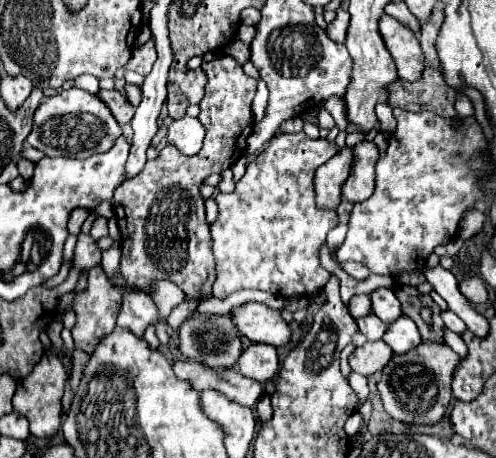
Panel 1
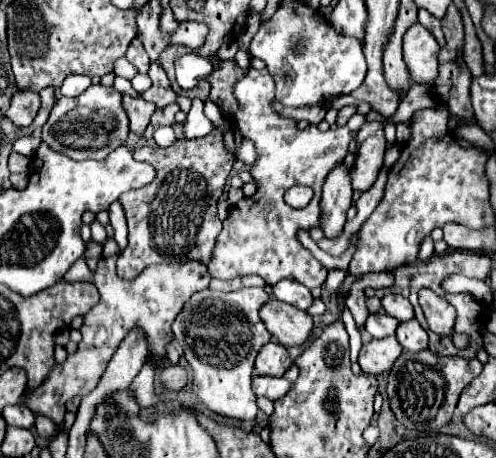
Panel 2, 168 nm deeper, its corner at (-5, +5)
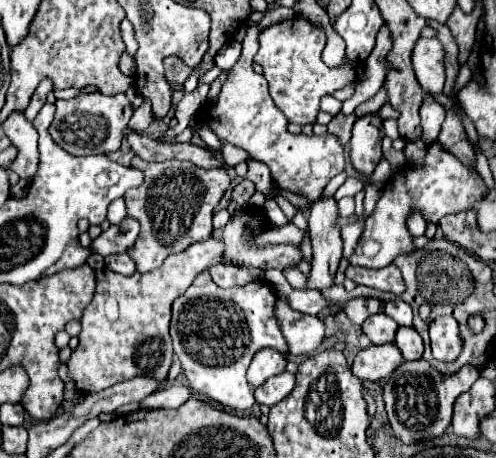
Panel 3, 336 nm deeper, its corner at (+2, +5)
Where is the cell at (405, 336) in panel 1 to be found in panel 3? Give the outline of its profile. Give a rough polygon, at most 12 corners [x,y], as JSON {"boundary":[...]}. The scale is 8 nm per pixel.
{"boundary":[[414,327],[396,333],[404,361],[416,361],[424,353],[422,337]]}

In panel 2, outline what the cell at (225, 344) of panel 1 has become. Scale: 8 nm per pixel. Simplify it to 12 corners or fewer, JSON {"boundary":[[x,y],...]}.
{"boundary":[[203,289],[173,337],[215,415],[253,421],[267,293]]}

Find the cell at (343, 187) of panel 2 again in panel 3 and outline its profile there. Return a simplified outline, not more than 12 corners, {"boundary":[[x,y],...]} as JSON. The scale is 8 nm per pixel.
{"boundary":[[334,197],[312,205],[306,289],[328,289],[342,259]]}

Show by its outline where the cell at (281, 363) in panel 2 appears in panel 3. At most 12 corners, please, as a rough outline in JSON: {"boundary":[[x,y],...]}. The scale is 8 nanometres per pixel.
{"boundary":[[276,349],[258,351],[248,369],[248,383],[260,387],[286,369]]}

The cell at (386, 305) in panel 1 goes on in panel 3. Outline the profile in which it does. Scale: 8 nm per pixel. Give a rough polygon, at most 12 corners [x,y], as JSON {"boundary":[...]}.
{"boundary":[[402,299],[384,303],[398,325],[412,325],[412,309]]}

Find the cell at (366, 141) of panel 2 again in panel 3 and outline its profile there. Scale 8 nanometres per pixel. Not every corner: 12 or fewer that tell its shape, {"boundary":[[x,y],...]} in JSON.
{"boundary":[[358,117],[350,157],[358,173],[370,175],[382,159],[382,119]]}

